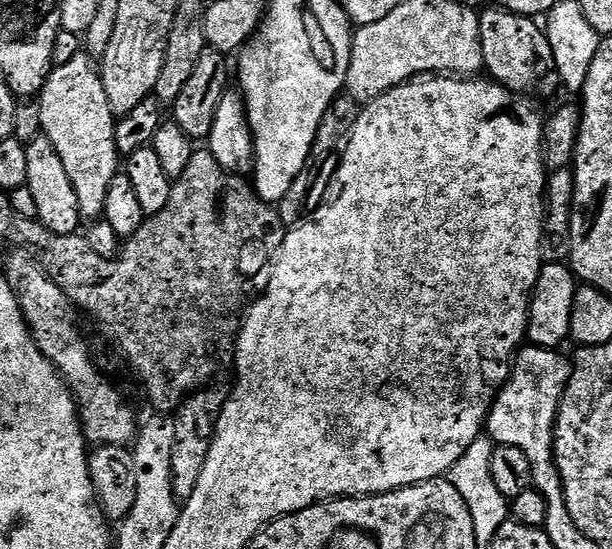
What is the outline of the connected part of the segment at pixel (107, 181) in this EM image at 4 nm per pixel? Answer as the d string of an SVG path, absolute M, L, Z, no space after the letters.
M86 53L77 54L49 73L38 95L41 130L58 154L78 200L82 221L96 221L105 210L106 194L120 171L121 155L114 144L115 115L102 86L100 73Z

